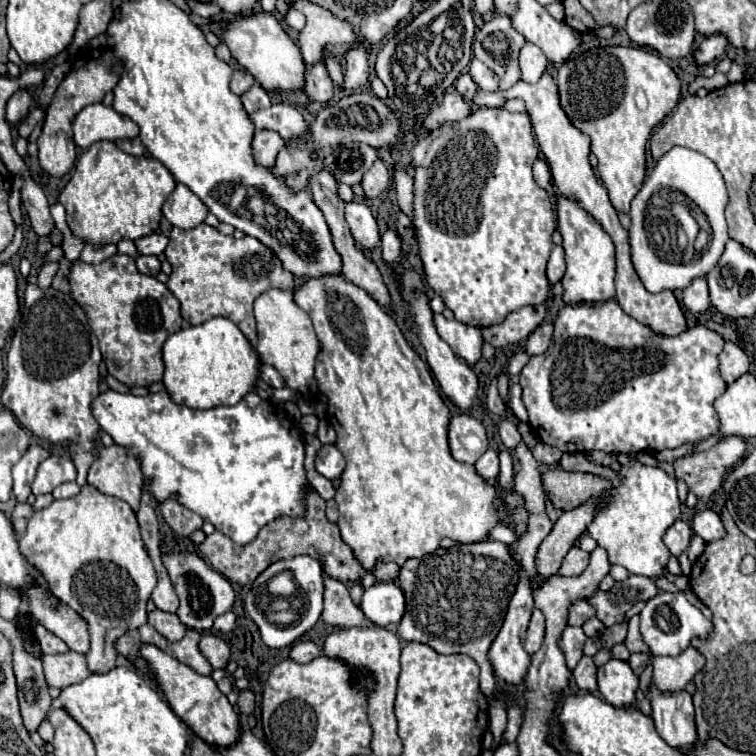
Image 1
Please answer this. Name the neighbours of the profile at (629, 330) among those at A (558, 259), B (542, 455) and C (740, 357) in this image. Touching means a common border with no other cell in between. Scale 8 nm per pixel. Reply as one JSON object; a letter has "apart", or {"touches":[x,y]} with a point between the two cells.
{"A":"apart","B":{"touches":[551,445]},"C":{"touches":[718,365]}}

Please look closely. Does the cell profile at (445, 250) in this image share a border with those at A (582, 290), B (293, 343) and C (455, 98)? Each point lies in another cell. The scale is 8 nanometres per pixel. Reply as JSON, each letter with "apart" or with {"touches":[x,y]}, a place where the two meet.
{"A":{"touches":[555,214]},"B":"apart","C":{"touches":[449,122]}}

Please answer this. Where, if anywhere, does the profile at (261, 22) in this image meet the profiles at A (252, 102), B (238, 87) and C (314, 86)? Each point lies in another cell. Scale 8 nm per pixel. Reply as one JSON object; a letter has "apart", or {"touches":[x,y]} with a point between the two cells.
{"A":{"touches":[262,86]},"B":{"touches":[250,73]},"C":{"touches":[305,78]}}

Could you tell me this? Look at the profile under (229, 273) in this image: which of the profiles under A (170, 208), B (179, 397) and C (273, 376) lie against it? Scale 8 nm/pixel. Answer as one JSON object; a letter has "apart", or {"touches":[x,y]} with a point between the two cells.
{"A":{"touches":[188,229]},"B":{"touches":[230,321]},"C":"apart"}

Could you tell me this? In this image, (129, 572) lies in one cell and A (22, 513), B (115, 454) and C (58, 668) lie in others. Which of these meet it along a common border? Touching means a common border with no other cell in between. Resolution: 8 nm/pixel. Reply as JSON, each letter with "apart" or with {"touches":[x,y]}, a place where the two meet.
{"A":{"touches":[27,525]},"B":{"touches":[113,497]},"C":{"touches":[86,664]}}

